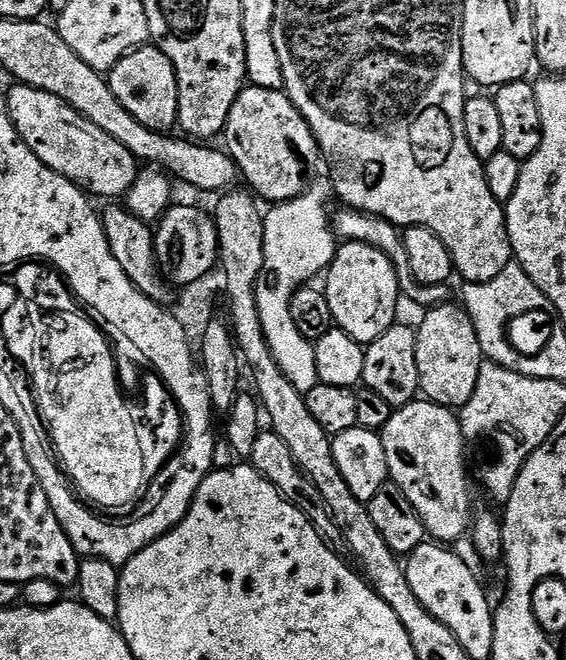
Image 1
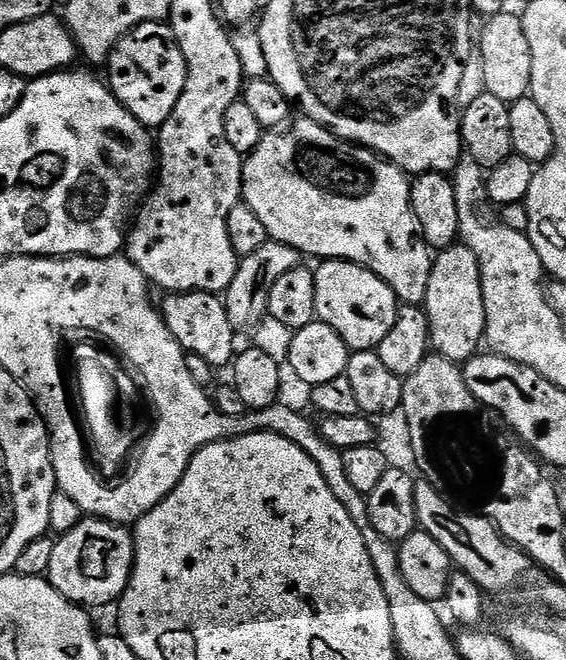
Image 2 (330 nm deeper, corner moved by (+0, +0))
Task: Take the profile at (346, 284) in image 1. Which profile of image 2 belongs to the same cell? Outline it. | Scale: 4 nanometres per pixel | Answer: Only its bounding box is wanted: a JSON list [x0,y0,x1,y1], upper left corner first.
[315,260,398,352]

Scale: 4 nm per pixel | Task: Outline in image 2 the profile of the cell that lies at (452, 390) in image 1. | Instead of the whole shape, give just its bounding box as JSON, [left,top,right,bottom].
[422,242,486,362]

